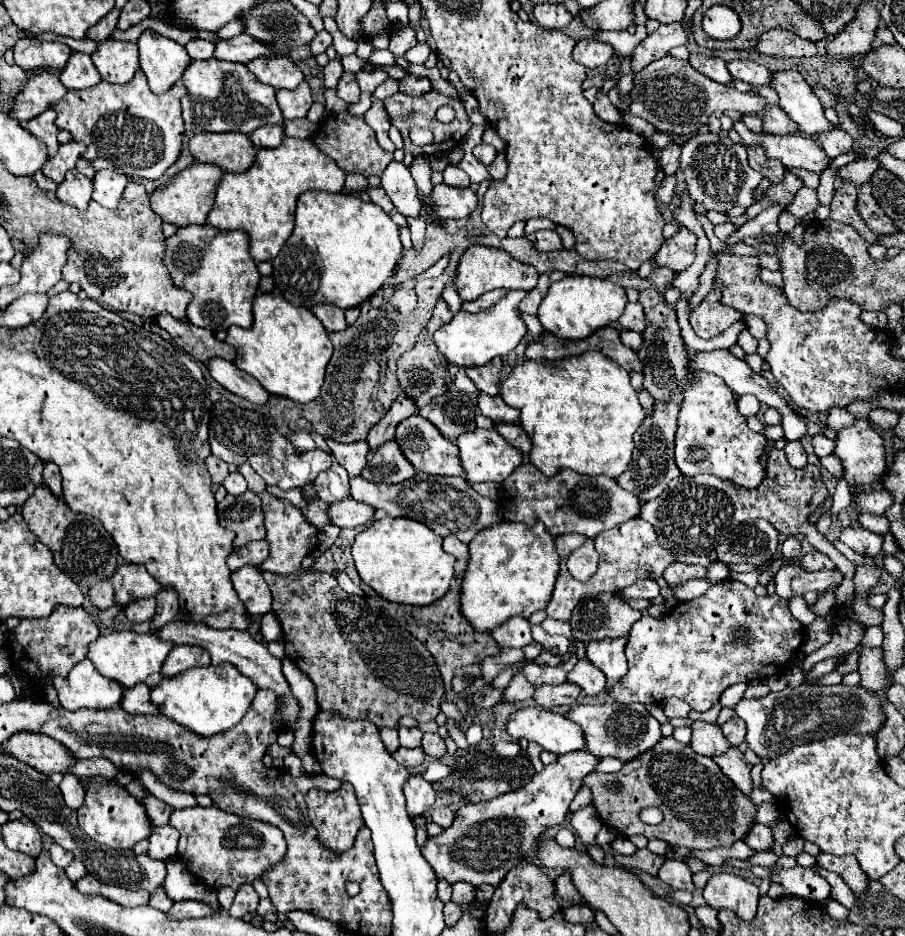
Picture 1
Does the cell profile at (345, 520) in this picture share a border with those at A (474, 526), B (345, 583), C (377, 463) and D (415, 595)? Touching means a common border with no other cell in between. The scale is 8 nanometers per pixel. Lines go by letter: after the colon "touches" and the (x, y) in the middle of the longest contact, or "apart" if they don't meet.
A: touches (364, 503)
B: apart
C: apart
D: touches (368, 523)

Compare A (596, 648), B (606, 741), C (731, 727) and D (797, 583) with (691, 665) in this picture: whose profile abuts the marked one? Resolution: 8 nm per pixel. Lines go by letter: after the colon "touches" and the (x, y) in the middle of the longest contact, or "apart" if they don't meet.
A: touches (626, 665)
B: touches (630, 703)
C: apart
D: touches (780, 597)

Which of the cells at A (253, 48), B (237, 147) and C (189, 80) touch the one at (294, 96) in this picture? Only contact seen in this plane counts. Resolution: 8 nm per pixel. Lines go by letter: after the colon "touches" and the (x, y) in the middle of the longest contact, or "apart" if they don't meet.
A: apart
B: apart
C: touches (278, 105)

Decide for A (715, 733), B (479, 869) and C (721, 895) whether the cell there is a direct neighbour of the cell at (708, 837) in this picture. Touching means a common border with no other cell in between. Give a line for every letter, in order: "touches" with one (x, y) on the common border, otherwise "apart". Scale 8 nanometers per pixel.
A: touches (699, 753)
B: touches (586, 775)
C: apart

